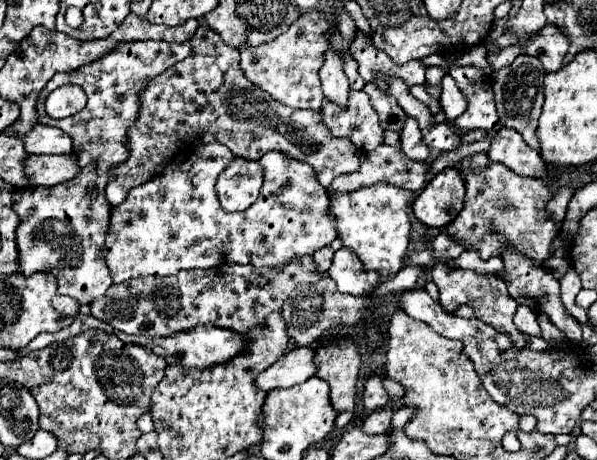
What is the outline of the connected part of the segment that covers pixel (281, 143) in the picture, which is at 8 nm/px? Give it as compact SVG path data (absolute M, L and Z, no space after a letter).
M207 25L195 31L191 47L187 59L153 77L139 95L139 119L127 129L129 159L123 165L115 165L105 189L111 205L119 205L133 187L159 175L167 161L181 151L213 142L235 147L237 157L245 159L259 159L273 149L289 157L303 157L317 171L317 179L325 189L335 177L359 167L361 151L349 139L331 137L321 123L319 111L291 109L249 83L239 67L239 51L225 45Z

